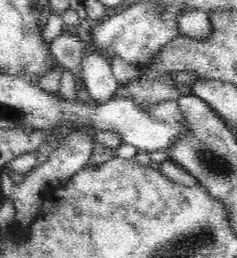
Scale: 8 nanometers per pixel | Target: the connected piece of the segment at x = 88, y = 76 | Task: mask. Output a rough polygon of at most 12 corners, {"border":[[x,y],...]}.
{"border":[[100,52],[83,54],[85,86],[98,105],[121,86],[111,61]]}

